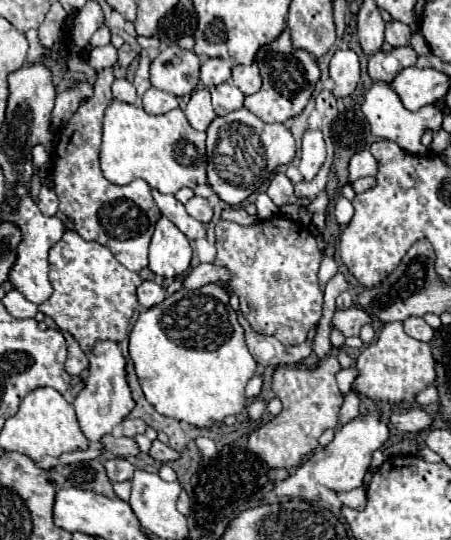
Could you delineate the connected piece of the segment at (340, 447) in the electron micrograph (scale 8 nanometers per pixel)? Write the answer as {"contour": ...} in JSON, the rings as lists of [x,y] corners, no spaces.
{"contour":[[[377,411],[359,415],[347,425],[339,427],[335,431],[335,439],[327,447],[317,449],[309,459],[305,459],[297,467],[295,475],[289,475],[275,487],[275,493],[279,497],[287,495],[287,497],[301,497],[305,501],[317,501],[319,497],[313,497],[313,493],[317,493],[317,485],[323,485],[331,491],[351,491],[363,483],[365,471],[369,469],[371,463],[371,453],[375,449],[381,449],[387,439],[389,439],[389,427],[381,423]]]}

